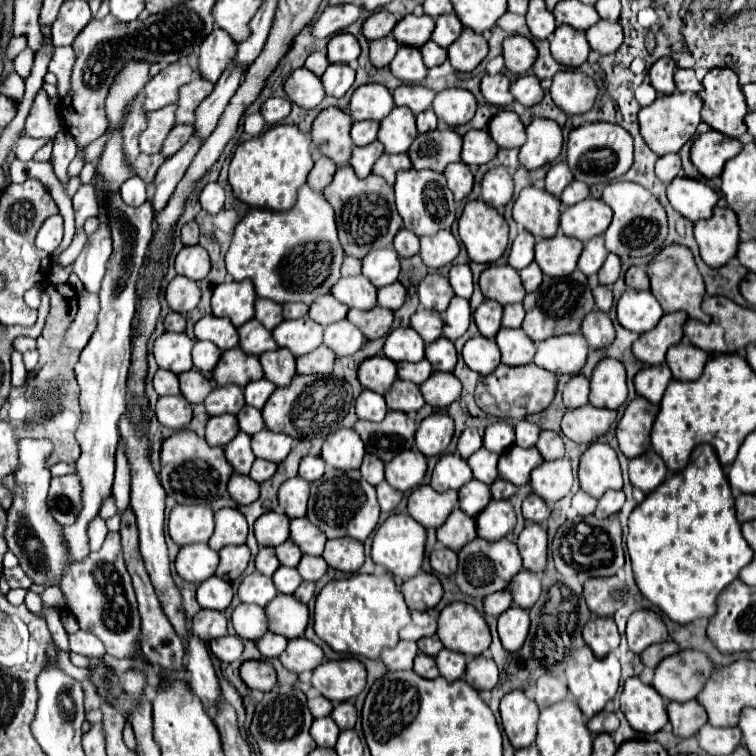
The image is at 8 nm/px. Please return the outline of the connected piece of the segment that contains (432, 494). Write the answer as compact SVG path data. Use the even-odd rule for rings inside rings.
M418 486L408 498L408 514L424 528L440 528L452 510L458 508L458 492L436 492L432 486Z

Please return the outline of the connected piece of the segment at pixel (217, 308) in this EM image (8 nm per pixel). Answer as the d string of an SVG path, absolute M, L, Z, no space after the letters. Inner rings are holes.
M250 280L224 282L214 288L212 314L228 316L232 324L238 328L250 318L254 318L254 302L256 302L256 292Z

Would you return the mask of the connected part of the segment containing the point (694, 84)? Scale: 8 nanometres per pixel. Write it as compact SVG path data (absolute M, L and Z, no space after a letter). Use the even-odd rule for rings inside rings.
M678 70L674 80L676 80L678 92L700 92L702 90L702 82L696 78L694 70Z

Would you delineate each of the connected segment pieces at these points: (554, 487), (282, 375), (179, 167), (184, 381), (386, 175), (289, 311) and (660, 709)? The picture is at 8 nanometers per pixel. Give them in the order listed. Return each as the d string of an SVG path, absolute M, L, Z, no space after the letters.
M558 458L558 460L542 462L538 468L534 468L530 476L530 486L548 504L554 504L570 492L572 480L574 476L572 476L570 460Z
M278 348L274 352L264 352L260 356L264 378L274 382L276 386L288 386L292 376L296 374L296 358L288 348Z
M192 136L172 158L168 158L160 166L160 170L156 172L156 178L154 178L154 196L152 196L154 214L164 210L164 204L168 204L172 192L176 190L176 184L184 178L184 172L192 164L198 148L200 148L200 140L196 136Z
M188 370L184 374L178 376L180 378L180 390L182 396L190 402L190 404L200 404L208 392L212 390L212 384L208 378L204 378L198 370Z
M382 154L382 156L378 158L378 162L374 164L372 172L378 174L378 176L382 176L382 178L392 186L396 172L398 172L398 170L408 170L408 168L412 168L412 164L410 164L410 158L408 158L406 154L396 154L396 156Z
M294 302L294 304L284 304L284 318L300 318L300 316L306 316L308 314L308 306L306 304L300 304L300 302Z
M628 678L624 682L624 690L620 696L620 704L622 704L622 712L626 714L626 720L630 722L630 726L636 732L644 732L644 734L654 734L658 730L662 730L668 724L668 716L666 716L666 704L664 698L648 684L642 684L640 678Z

